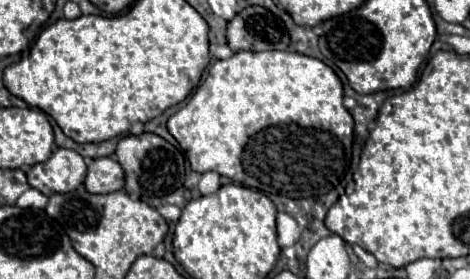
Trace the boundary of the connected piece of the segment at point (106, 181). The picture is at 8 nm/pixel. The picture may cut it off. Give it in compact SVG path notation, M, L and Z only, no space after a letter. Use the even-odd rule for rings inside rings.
M110 157L94 159L94 163L88 167L84 187L90 193L114 193L124 189L124 171L120 163L112 161Z

